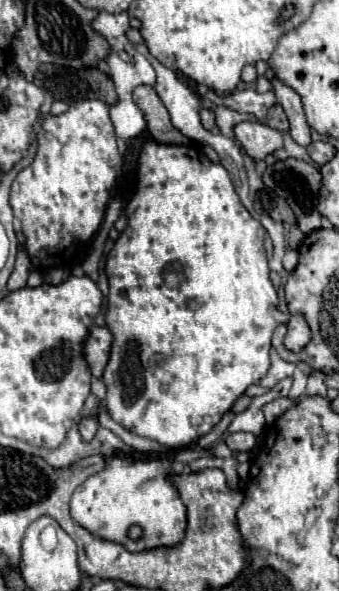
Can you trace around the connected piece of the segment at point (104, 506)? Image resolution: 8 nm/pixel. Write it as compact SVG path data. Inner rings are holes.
M109 455L105 469L79 485L71 499L71 517L95 537L123 545L131 553L141 553L159 547L175 547L183 541L187 529L187 509L175 485L171 485L173 461L169 457L133 457ZM139 525L143 537L131 541L127 529Z

